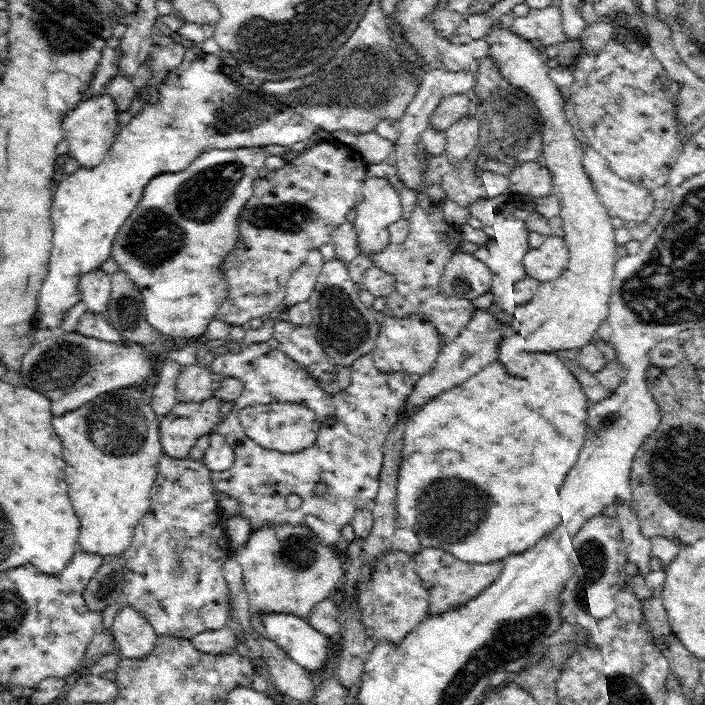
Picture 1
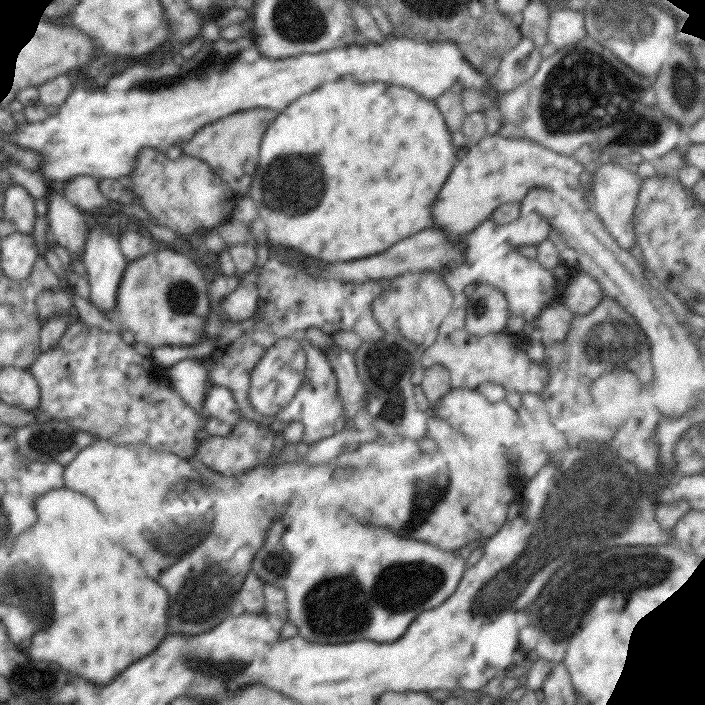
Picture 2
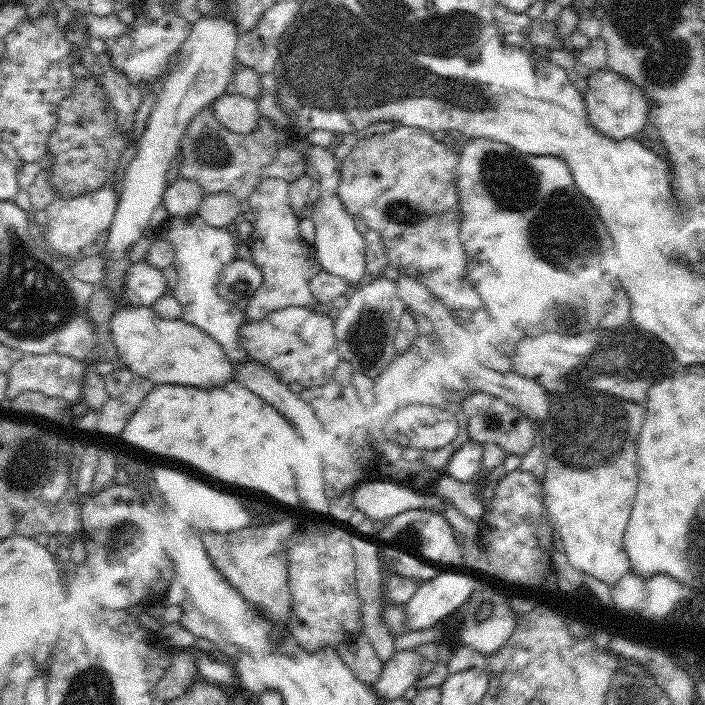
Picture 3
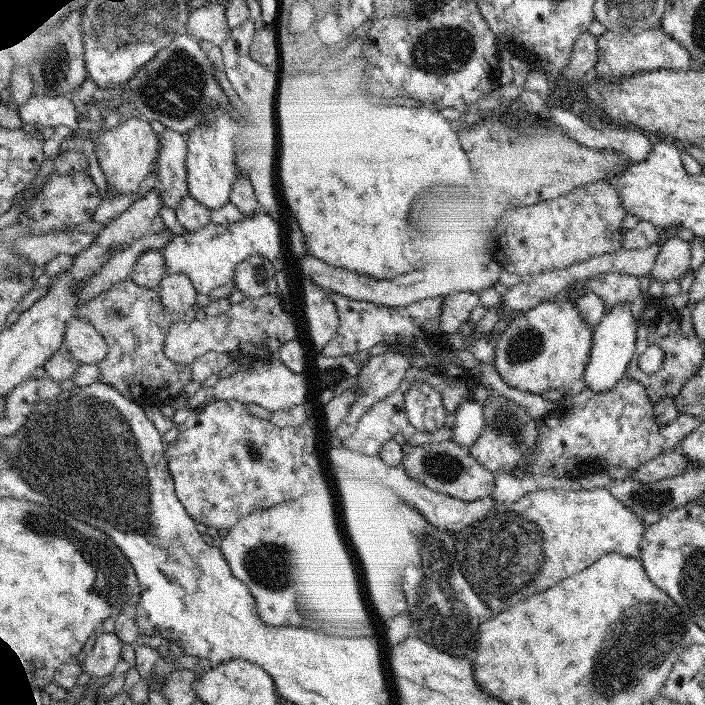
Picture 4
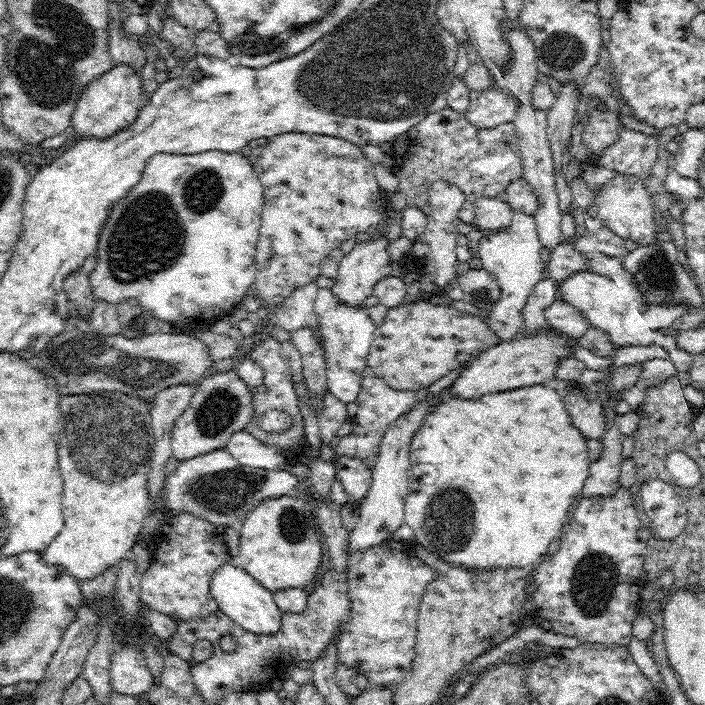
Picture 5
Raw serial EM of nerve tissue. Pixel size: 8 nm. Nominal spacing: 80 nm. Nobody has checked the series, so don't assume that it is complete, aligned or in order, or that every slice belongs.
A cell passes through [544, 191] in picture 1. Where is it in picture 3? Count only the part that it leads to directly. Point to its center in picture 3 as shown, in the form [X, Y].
[183, 198]

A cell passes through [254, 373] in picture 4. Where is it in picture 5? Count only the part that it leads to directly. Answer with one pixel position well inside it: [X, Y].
[369, 263]

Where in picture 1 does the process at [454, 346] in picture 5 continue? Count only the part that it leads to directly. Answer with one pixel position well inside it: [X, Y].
[404, 346]

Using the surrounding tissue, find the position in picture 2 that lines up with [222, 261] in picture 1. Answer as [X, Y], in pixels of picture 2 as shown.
[357, 534]

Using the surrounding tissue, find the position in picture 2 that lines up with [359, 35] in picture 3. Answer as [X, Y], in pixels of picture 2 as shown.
[606, 533]

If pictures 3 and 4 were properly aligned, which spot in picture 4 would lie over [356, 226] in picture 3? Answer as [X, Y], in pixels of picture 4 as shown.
[251, 409]

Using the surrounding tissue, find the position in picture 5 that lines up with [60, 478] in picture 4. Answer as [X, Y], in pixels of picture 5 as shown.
[370, 41]

